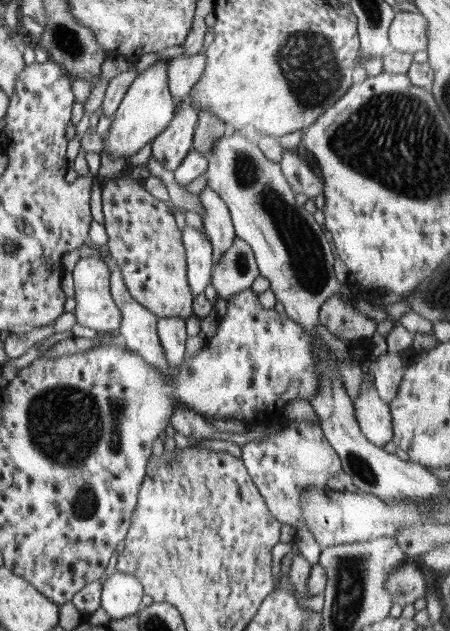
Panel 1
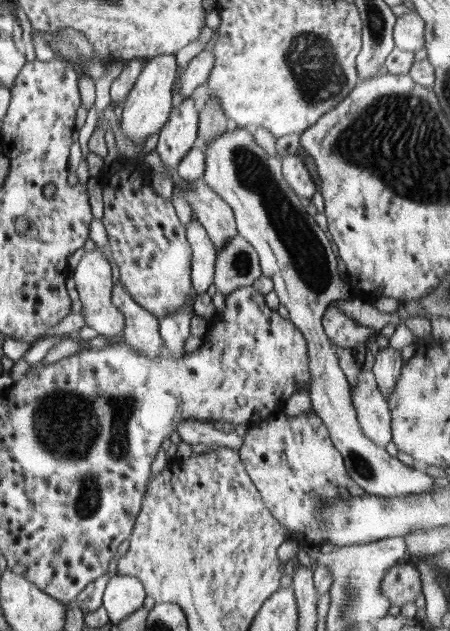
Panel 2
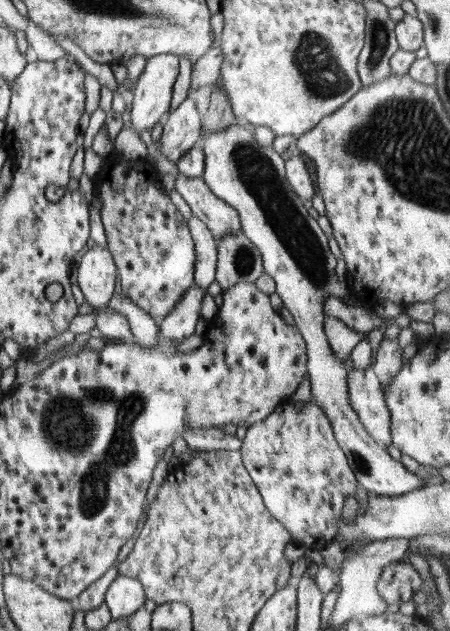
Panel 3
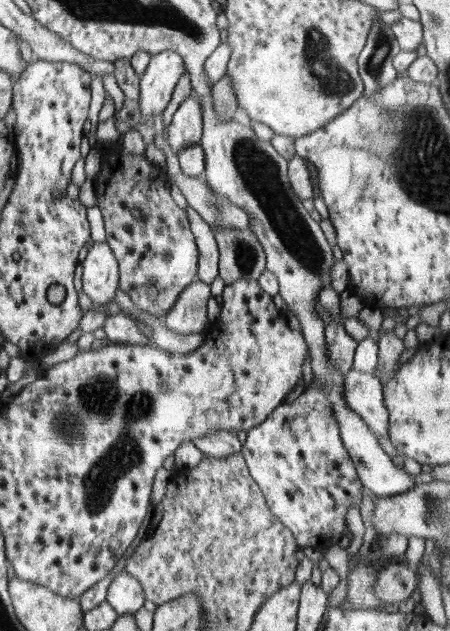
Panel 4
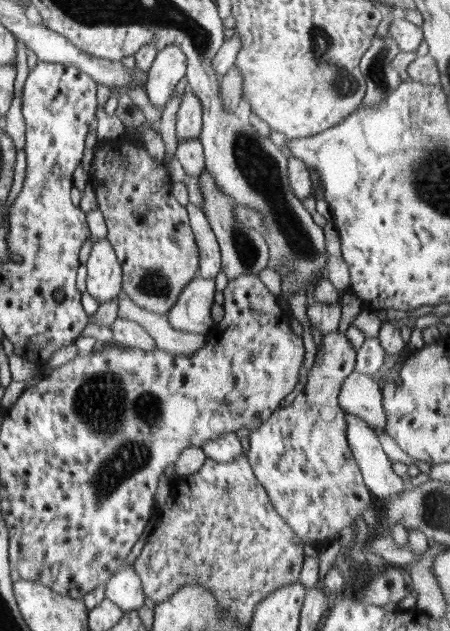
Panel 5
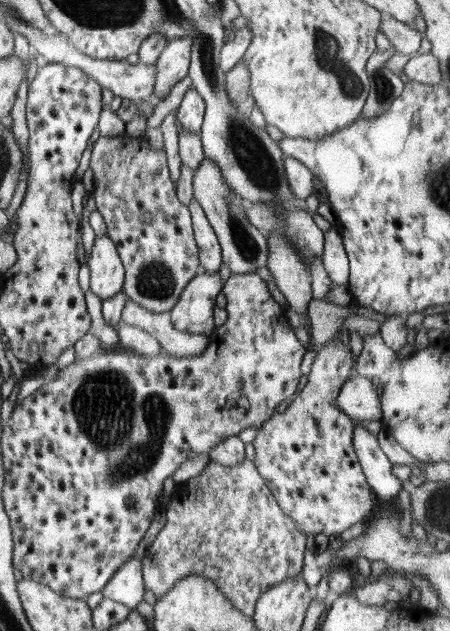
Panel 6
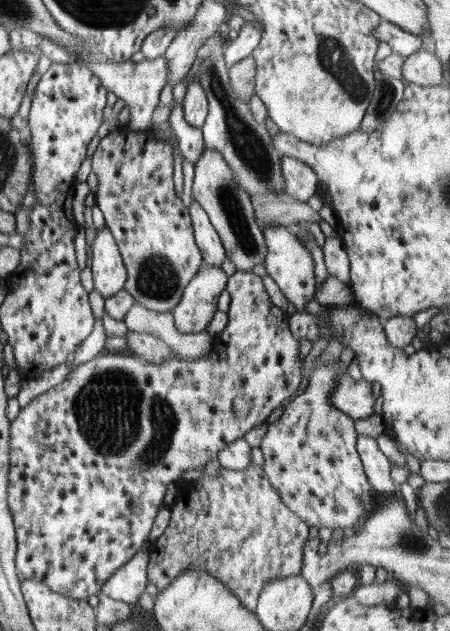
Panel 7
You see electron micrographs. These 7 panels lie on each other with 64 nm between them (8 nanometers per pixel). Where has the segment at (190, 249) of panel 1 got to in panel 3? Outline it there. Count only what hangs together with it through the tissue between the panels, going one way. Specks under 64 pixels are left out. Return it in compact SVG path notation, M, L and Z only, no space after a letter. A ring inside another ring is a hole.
M192 214L187 224L196 250L194 282L196 286L202 286L202 290L207 290L216 276L217 241L201 221Z

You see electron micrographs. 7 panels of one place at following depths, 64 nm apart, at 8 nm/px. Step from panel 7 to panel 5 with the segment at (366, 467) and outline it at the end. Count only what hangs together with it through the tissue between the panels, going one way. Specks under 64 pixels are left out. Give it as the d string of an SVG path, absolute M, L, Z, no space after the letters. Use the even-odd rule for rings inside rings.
M346 413L347 429L346 439L348 447L352 452L353 458L359 467L360 473L364 480L365 486L368 488L370 494L374 494L376 498L381 500L388 499L390 496L401 494L403 491L409 489L409 481L407 477L400 477L394 473L392 469L393 463L390 462L388 456L379 442L378 433L369 427L365 420L350 413Z

